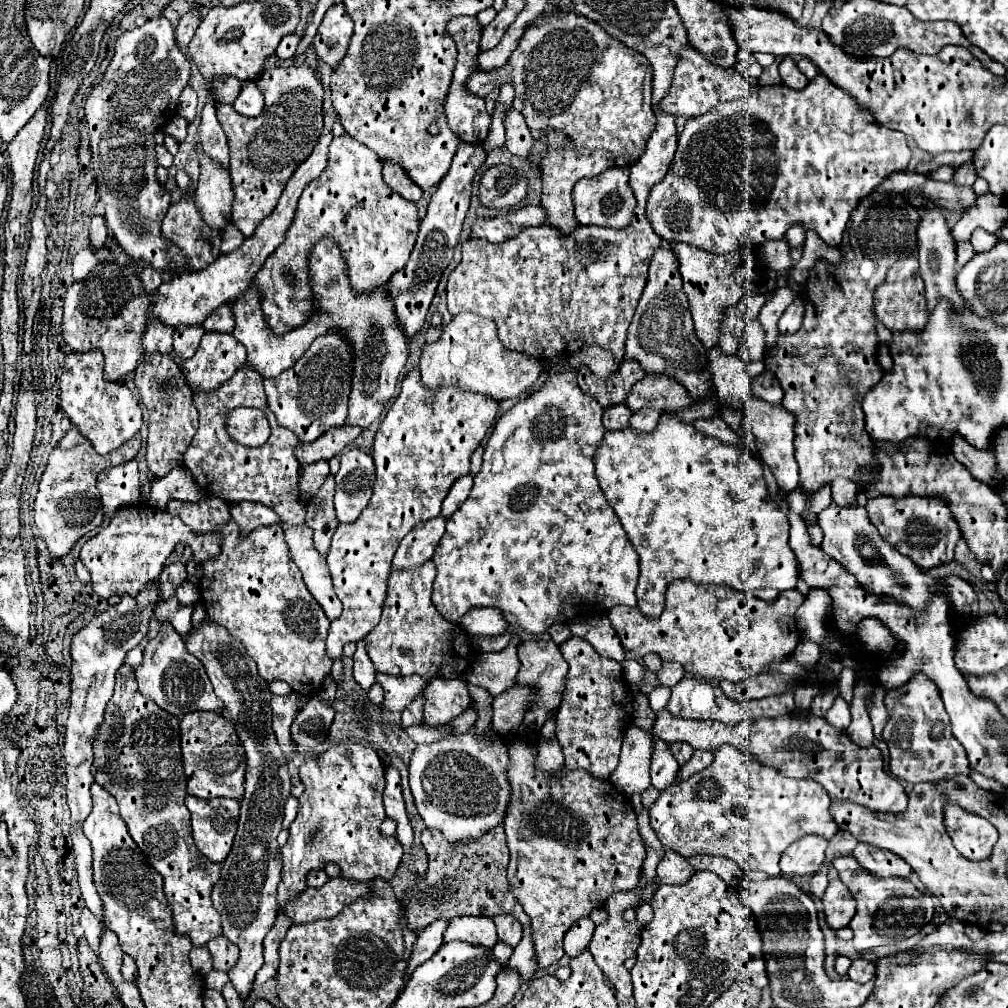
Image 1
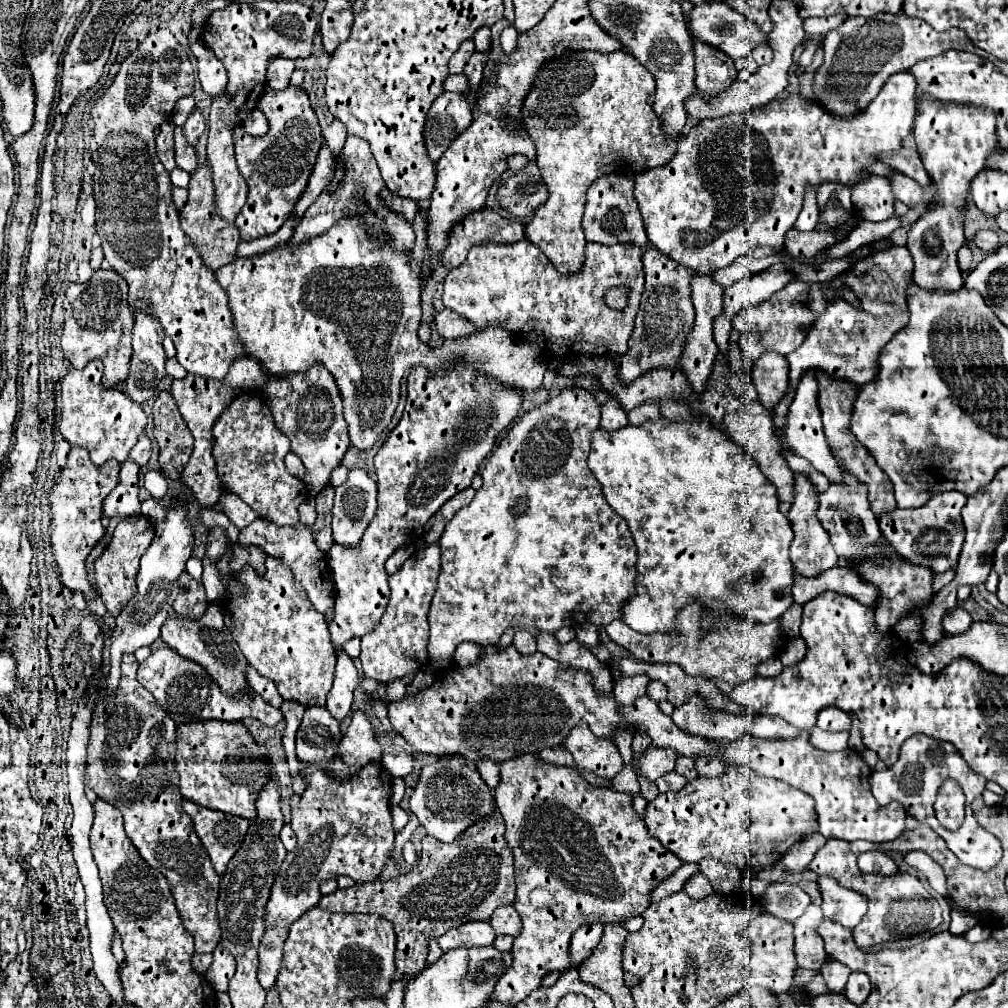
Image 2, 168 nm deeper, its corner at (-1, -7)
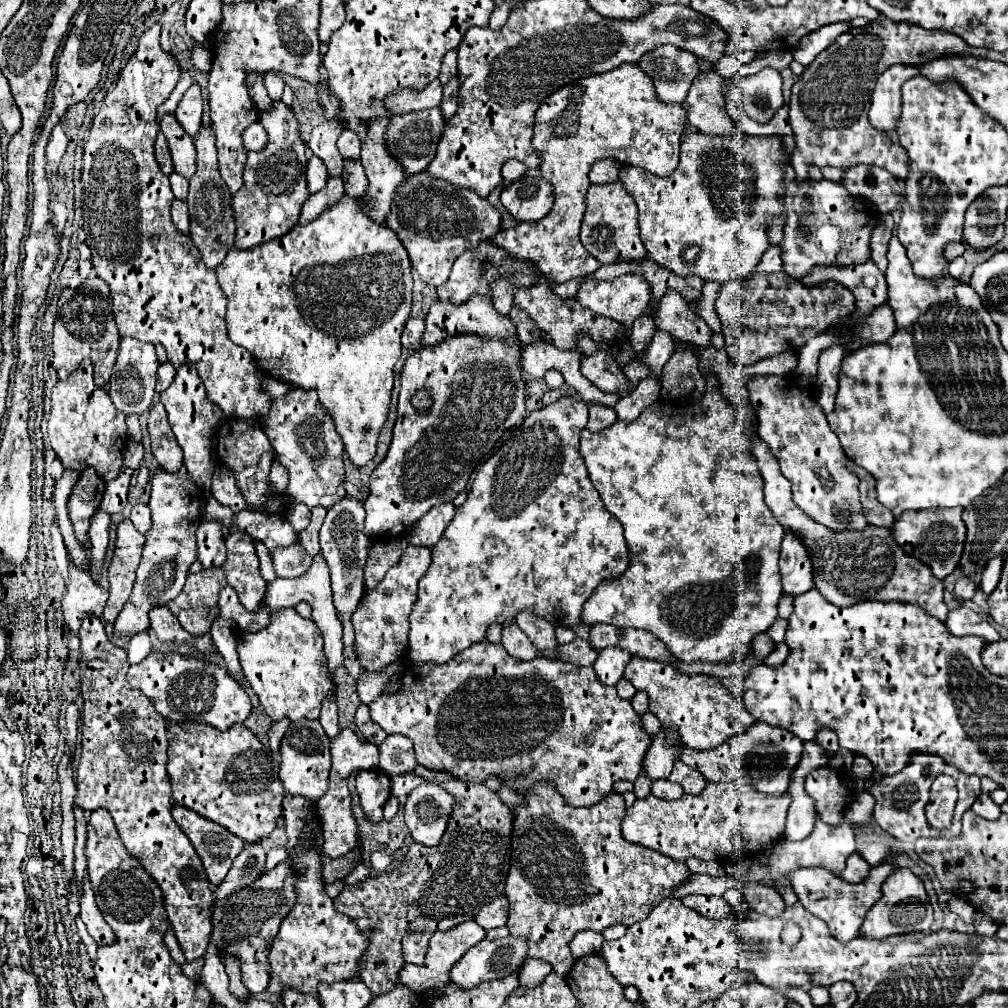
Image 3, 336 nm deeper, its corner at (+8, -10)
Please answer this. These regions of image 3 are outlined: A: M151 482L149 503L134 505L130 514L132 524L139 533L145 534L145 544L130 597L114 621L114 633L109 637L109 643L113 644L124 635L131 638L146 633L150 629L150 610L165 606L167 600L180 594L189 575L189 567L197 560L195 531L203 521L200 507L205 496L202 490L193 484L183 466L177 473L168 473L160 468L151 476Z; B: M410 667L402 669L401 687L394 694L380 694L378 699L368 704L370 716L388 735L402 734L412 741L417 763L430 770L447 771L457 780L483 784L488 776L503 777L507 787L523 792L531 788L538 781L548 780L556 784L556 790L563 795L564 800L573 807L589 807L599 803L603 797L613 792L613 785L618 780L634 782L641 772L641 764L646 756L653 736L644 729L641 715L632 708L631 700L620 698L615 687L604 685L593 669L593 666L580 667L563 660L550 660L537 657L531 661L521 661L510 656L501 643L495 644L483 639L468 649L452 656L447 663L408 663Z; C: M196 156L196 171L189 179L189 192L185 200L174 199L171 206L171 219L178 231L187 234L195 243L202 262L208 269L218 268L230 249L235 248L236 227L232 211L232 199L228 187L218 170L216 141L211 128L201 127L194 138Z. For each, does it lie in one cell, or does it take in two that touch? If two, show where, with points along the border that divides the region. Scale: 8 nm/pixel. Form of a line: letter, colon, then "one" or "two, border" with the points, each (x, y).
A: two, border (147, 504), (150, 511), (151, 525), (145, 533)
B: one
C: two, border (185, 199), (188, 210), (188, 233)

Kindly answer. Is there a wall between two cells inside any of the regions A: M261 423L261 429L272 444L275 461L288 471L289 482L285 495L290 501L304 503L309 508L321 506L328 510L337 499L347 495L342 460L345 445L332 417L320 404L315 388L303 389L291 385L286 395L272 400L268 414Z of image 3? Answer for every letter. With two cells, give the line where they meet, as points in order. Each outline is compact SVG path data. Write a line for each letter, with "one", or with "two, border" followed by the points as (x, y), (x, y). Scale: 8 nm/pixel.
A: one

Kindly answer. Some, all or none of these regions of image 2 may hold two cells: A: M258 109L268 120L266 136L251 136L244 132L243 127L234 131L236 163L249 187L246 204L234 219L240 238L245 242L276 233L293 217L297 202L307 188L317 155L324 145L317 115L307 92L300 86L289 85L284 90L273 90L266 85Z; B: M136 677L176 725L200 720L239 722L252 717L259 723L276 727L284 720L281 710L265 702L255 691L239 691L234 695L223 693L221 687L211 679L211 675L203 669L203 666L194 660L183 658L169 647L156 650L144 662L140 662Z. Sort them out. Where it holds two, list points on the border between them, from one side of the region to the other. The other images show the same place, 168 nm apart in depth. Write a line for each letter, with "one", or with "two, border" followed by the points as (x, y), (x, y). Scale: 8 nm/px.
A: one
B: one

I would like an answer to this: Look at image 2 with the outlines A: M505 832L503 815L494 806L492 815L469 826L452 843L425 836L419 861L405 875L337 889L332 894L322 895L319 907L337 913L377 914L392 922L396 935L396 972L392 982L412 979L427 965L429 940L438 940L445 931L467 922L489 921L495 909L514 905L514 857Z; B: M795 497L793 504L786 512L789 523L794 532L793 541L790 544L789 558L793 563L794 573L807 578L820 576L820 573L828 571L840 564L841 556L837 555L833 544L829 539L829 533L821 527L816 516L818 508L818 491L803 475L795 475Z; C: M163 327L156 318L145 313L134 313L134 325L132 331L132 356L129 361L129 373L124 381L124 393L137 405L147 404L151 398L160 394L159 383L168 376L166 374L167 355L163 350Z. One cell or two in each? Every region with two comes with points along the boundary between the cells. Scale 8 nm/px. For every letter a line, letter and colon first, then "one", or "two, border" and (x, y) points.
A: one
B: one
C: one

